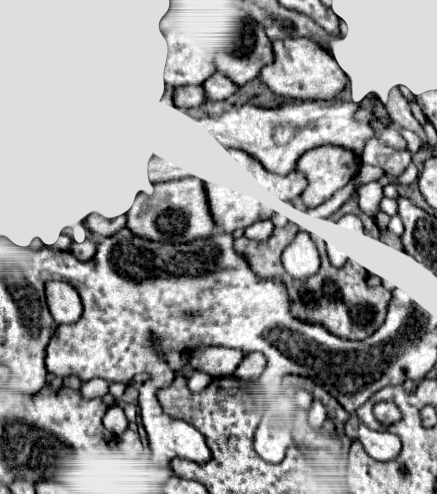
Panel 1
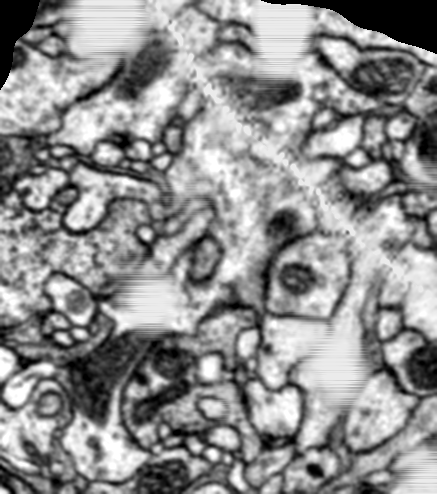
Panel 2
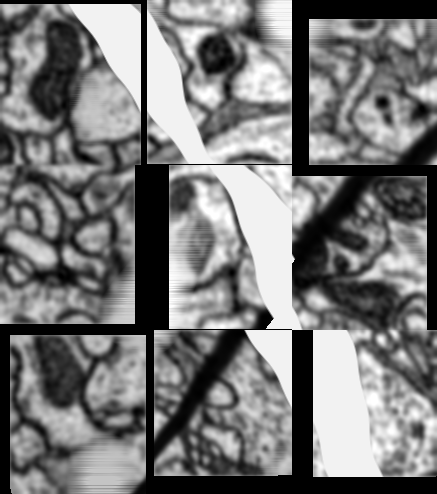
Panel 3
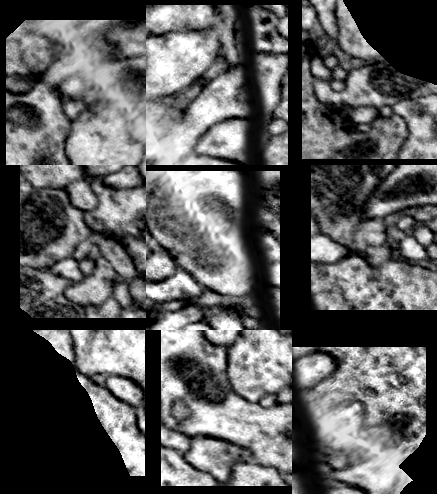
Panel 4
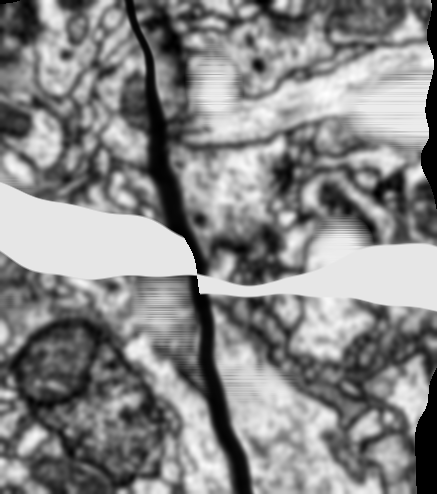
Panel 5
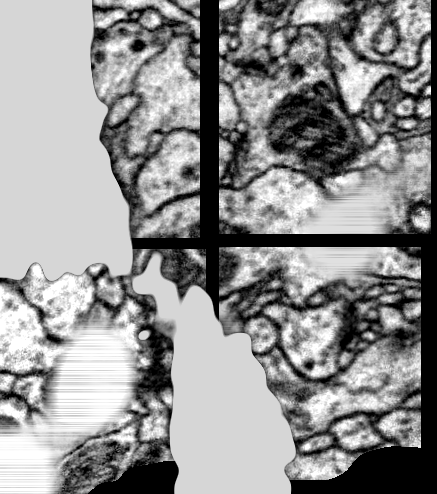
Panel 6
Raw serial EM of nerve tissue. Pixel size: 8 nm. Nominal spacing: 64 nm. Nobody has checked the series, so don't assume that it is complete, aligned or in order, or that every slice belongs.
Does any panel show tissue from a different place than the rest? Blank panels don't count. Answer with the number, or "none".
5

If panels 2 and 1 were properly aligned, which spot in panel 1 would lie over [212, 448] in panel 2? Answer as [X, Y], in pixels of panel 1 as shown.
[387, 212]

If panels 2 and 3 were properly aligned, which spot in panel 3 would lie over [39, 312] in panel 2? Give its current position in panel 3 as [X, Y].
[382, 358]

